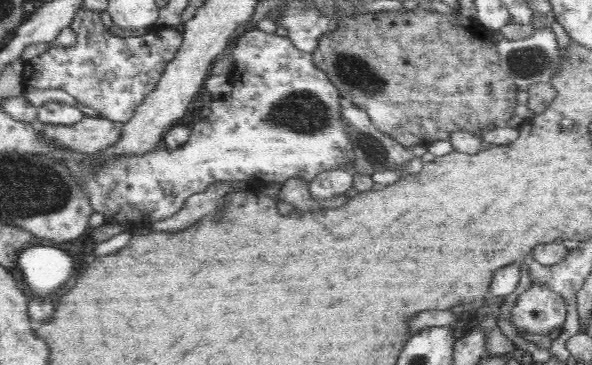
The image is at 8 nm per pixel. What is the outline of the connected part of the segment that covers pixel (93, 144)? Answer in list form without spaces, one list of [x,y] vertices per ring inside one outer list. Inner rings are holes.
[[[90,112],[72,125],[50,126],[38,121],[32,124],[50,143],[82,154],[95,154],[115,145],[122,136],[122,124]]]

